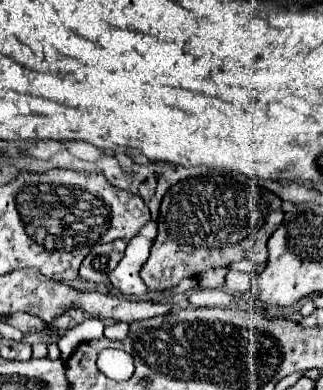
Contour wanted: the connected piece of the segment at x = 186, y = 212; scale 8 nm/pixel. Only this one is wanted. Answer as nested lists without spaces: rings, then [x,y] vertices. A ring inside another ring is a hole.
[[[206,174],[174,184],[160,206],[158,236],[140,270],[148,290],[176,286],[182,278],[198,278],[206,270],[230,266],[242,258],[254,264],[268,260],[268,238],[282,224],[282,200],[246,176]]]

